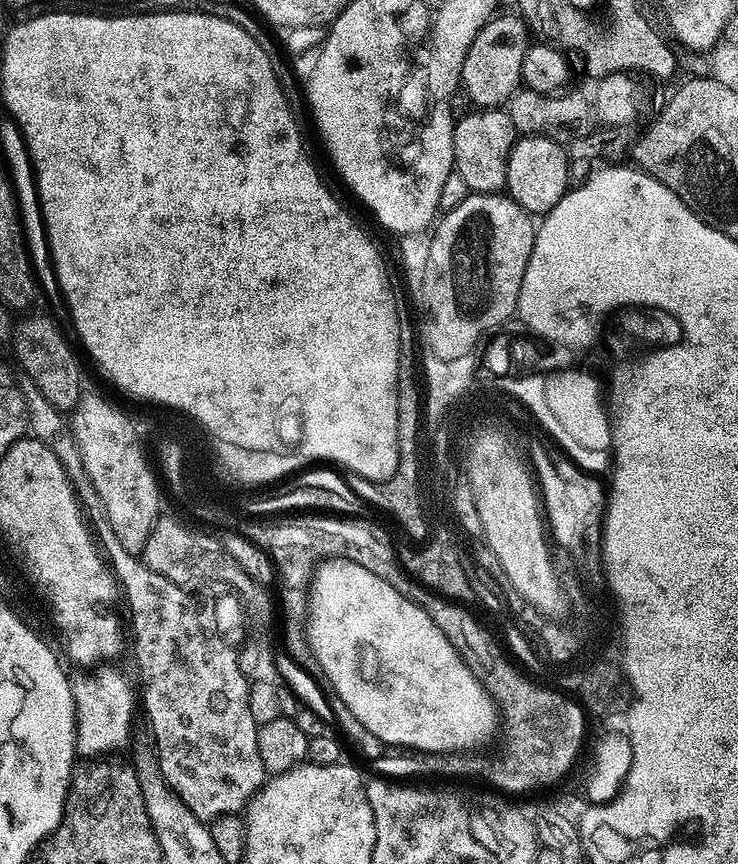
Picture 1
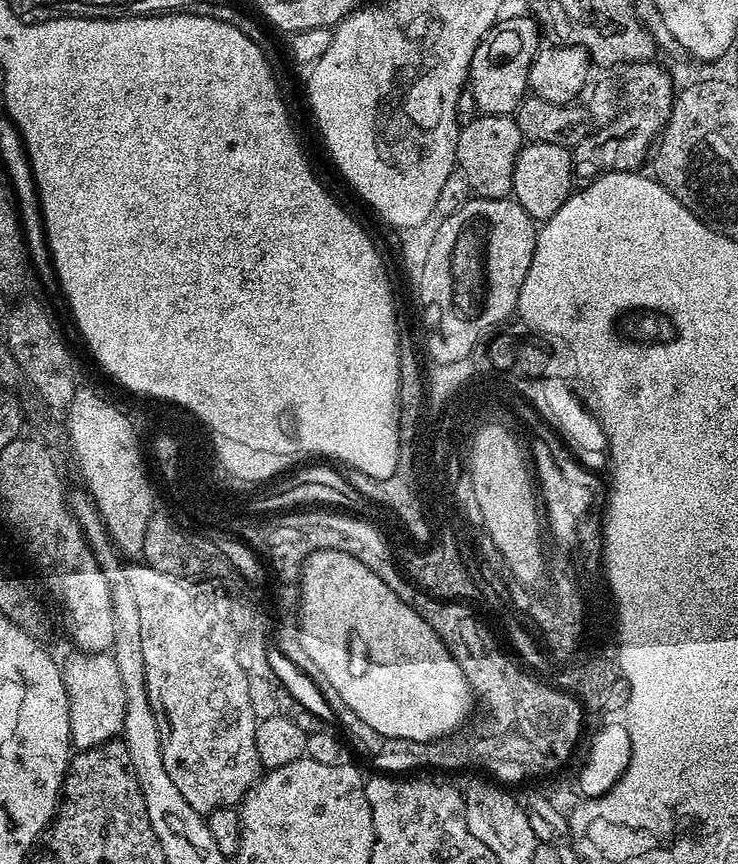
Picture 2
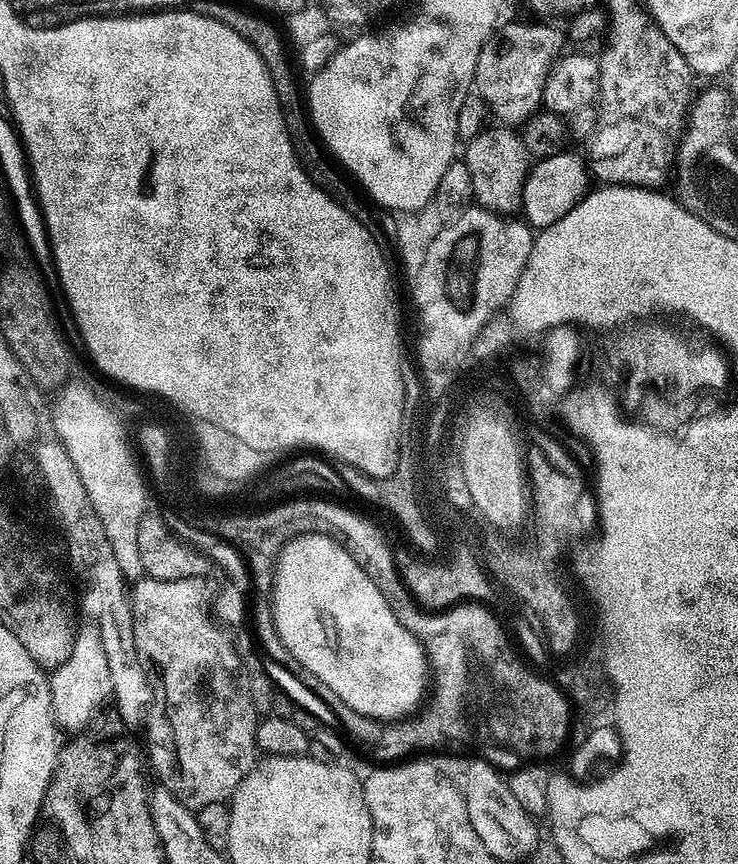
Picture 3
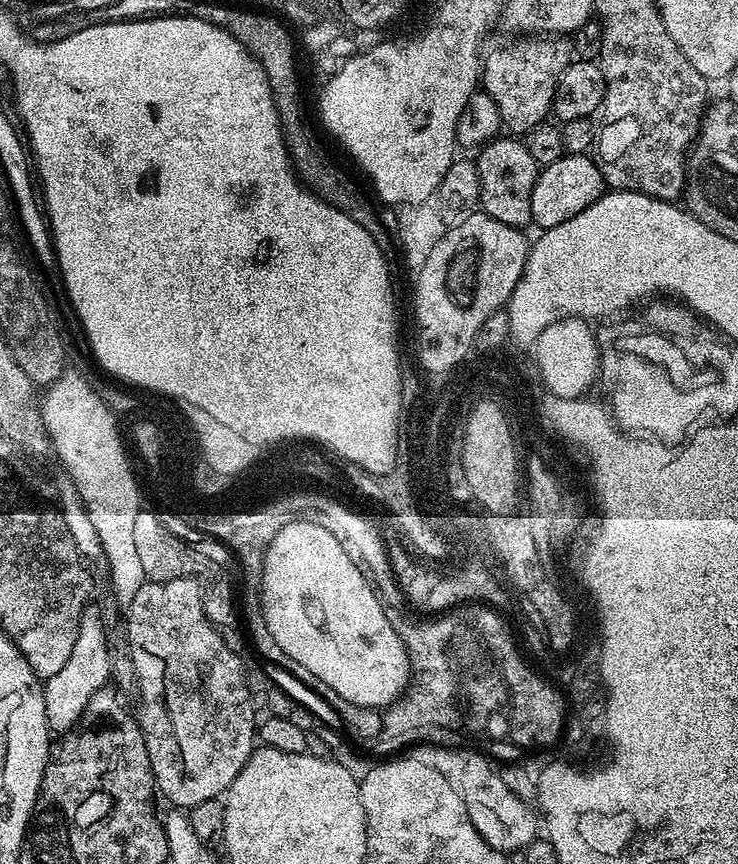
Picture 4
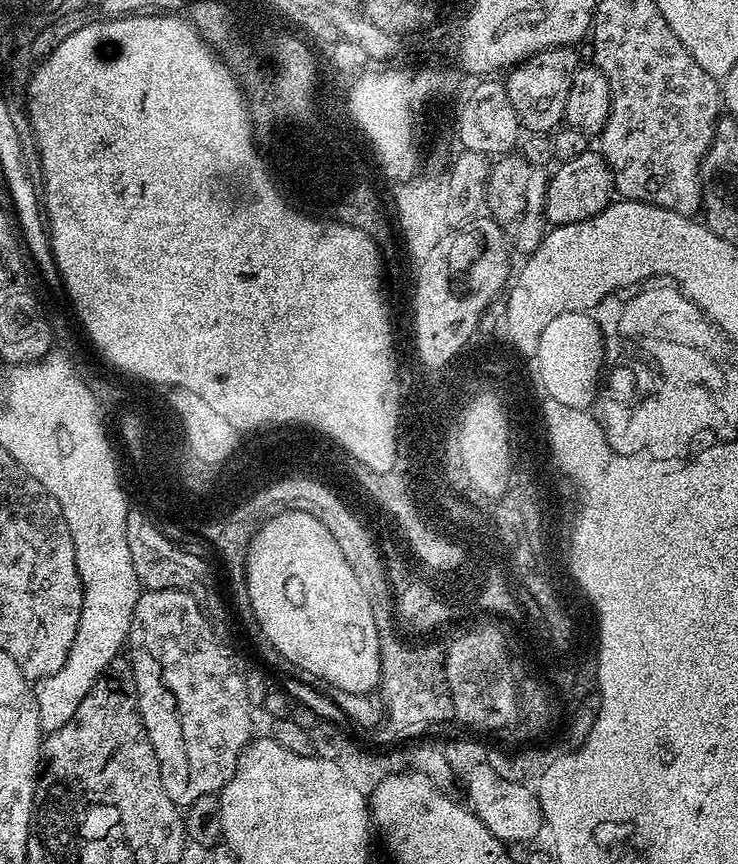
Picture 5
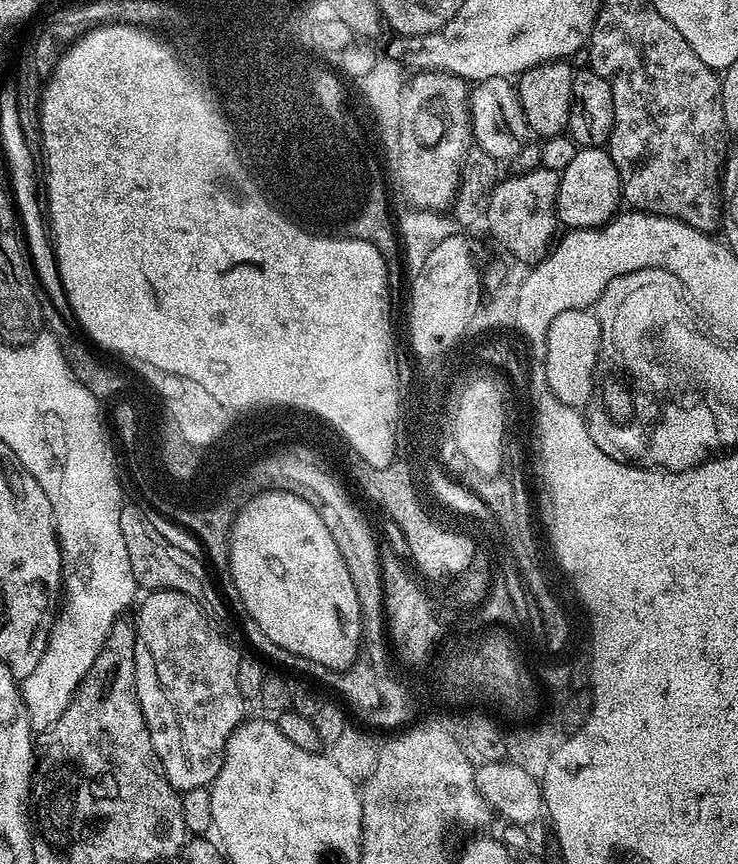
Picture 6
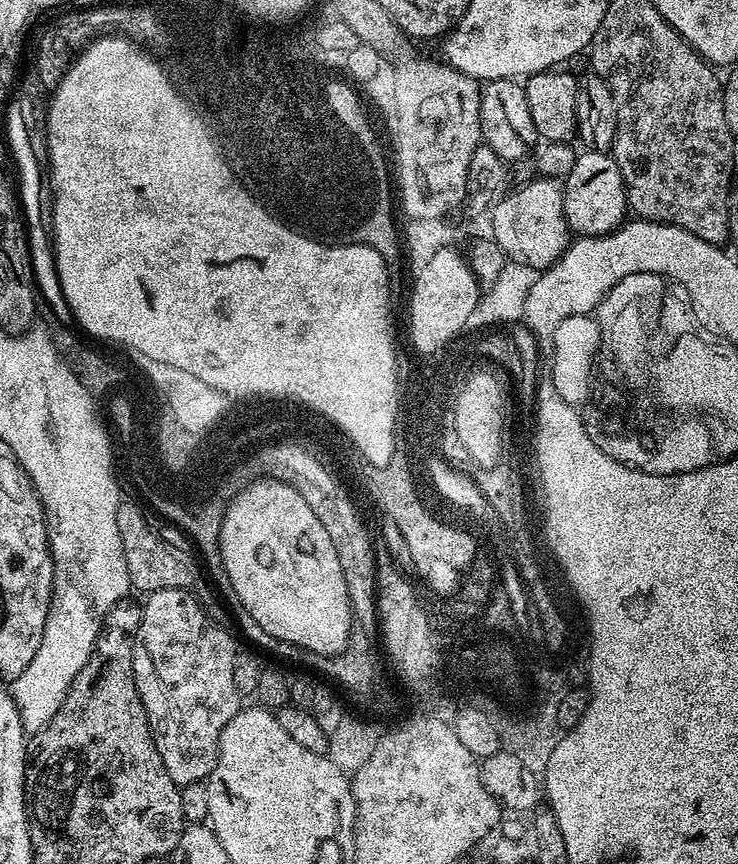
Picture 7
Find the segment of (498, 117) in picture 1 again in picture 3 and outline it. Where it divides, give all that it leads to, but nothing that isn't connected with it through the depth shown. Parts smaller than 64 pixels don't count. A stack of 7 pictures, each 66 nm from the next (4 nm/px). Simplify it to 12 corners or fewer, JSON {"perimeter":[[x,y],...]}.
{"perimeter":[[508,126],[467,141],[472,198],[516,214],[530,157]]}

